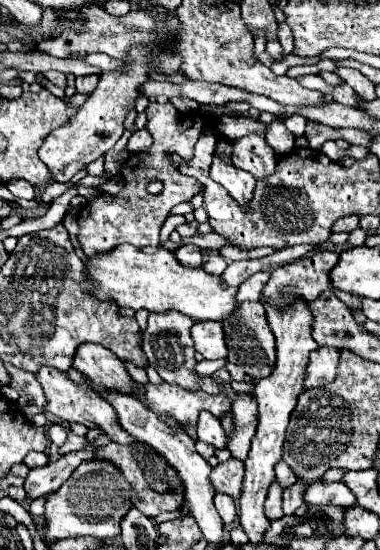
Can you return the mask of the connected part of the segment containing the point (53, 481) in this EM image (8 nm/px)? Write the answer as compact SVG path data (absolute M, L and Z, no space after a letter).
M88 446L82 452L66 454L66 456L58 458L56 462L48 464L48 466L30 470L28 476L26 476L26 484L24 484L28 500L36 500L44 494L56 492L70 478L70 474L80 466L82 460L92 460L94 458L94 452L96 452L96 448Z

